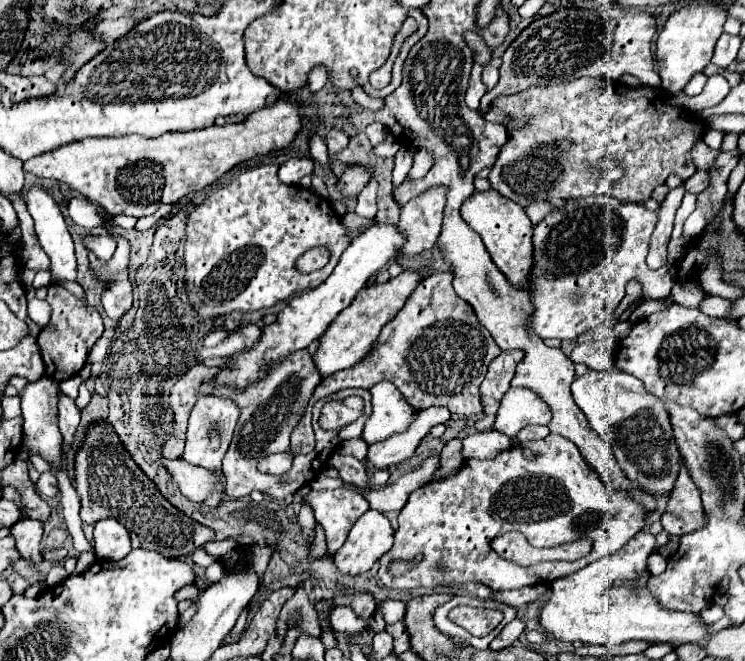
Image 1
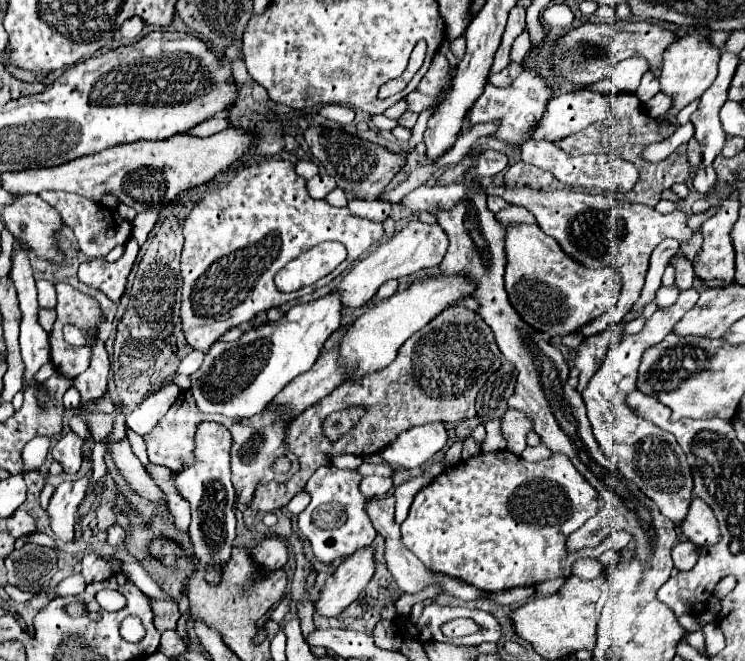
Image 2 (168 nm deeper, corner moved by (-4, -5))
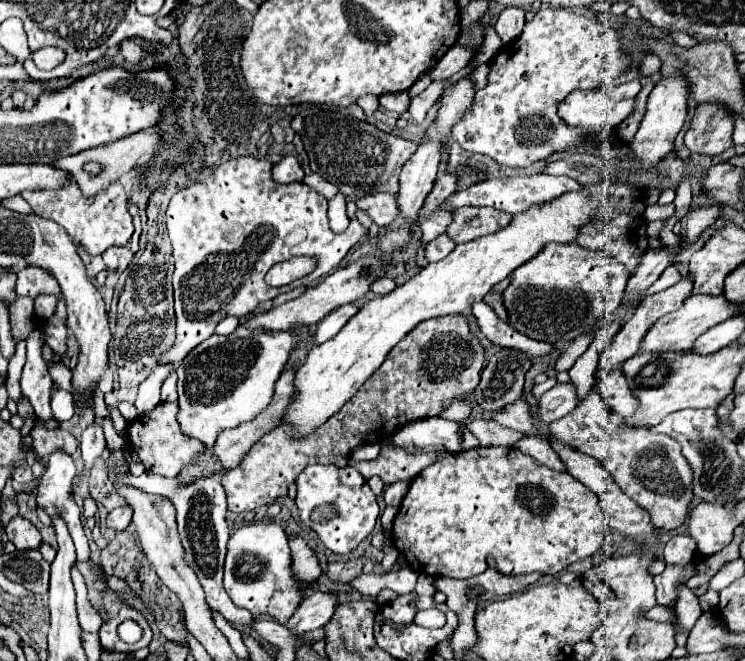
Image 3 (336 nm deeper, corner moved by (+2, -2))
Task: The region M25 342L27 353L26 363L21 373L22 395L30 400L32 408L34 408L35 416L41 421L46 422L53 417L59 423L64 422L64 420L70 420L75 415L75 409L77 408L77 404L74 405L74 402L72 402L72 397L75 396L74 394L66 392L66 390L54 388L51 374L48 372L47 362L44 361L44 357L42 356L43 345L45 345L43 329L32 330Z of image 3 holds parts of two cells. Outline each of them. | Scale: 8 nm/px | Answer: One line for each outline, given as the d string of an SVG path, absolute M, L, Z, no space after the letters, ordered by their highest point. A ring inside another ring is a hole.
M43 329L32 330L25 342L27 353L21 373L22 395L30 400L35 416L46 422L53 418L51 393L54 391L54 385L48 372L47 362L42 356L43 345L45 345Z
M54 388L53 393L51 393L51 410L53 417L59 423L70 420L75 415L77 404L74 405L72 397L75 397L74 394L57 388Z

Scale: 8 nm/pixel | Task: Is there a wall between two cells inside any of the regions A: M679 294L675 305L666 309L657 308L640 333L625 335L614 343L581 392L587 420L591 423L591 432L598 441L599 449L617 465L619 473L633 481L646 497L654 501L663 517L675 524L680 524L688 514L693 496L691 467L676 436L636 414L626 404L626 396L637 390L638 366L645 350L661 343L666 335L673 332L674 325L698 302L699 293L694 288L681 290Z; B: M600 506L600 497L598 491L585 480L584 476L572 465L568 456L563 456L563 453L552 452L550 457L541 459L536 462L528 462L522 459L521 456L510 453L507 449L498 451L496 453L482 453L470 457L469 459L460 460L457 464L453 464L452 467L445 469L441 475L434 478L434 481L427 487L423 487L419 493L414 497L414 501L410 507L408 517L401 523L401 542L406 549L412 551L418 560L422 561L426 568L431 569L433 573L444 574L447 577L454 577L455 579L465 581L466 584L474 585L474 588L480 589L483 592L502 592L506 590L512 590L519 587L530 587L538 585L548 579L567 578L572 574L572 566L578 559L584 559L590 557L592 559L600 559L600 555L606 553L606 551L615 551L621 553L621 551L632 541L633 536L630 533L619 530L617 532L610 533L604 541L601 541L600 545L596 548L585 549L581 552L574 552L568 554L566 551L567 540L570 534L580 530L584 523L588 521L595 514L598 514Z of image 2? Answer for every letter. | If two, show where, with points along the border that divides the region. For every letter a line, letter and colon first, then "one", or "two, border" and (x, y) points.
A: one
B: one

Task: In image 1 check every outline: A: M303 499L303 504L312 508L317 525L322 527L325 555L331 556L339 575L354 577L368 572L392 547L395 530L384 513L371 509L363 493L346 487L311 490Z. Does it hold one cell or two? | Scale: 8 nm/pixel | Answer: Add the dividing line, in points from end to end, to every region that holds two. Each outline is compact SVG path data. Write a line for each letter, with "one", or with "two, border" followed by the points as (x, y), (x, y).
A: two, border (370, 509), (349, 529), (342, 545), (332, 557)

